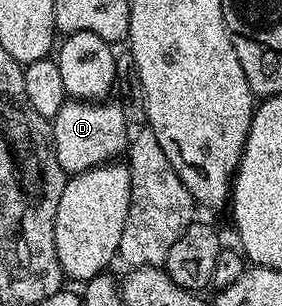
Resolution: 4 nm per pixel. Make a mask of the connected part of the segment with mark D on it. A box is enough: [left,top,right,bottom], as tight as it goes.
[51,98,127,174]

